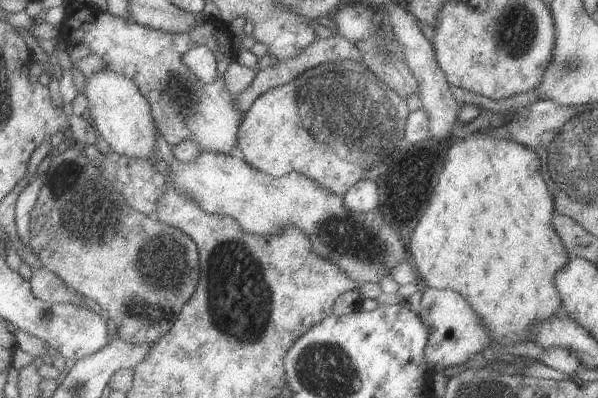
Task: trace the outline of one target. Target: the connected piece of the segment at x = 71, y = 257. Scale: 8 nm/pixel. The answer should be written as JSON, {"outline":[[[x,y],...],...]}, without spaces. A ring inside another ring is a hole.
{"outline":[[[75,144],[65,151],[58,153],[56,156],[48,158],[44,164],[45,174],[43,177],[43,186],[38,190],[38,195],[29,211],[30,221],[28,224],[29,247],[36,260],[42,263],[47,270],[54,272],[64,282],[67,288],[79,293],[84,298],[94,300],[99,304],[100,308],[108,312],[108,318],[113,321],[116,326],[116,338],[123,339],[126,343],[134,343],[140,345],[143,343],[152,344],[158,338],[161,338],[169,328],[171,328],[173,320],[177,318],[181,307],[189,296],[195,290],[195,284],[199,280],[199,263],[198,248],[196,244],[184,232],[177,227],[170,227],[161,221],[155,221],[148,215],[141,214],[125,204],[124,196],[115,187],[109,184],[107,179],[102,177],[98,172],[98,168],[91,164],[91,160],[85,157],[79,145]]]}

